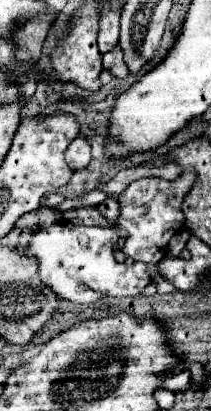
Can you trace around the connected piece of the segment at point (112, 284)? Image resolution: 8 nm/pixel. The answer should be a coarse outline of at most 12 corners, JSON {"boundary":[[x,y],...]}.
{"boundary":[[56,222],[26,254],[58,298],[138,296],[146,264],[114,258],[118,232]]}

